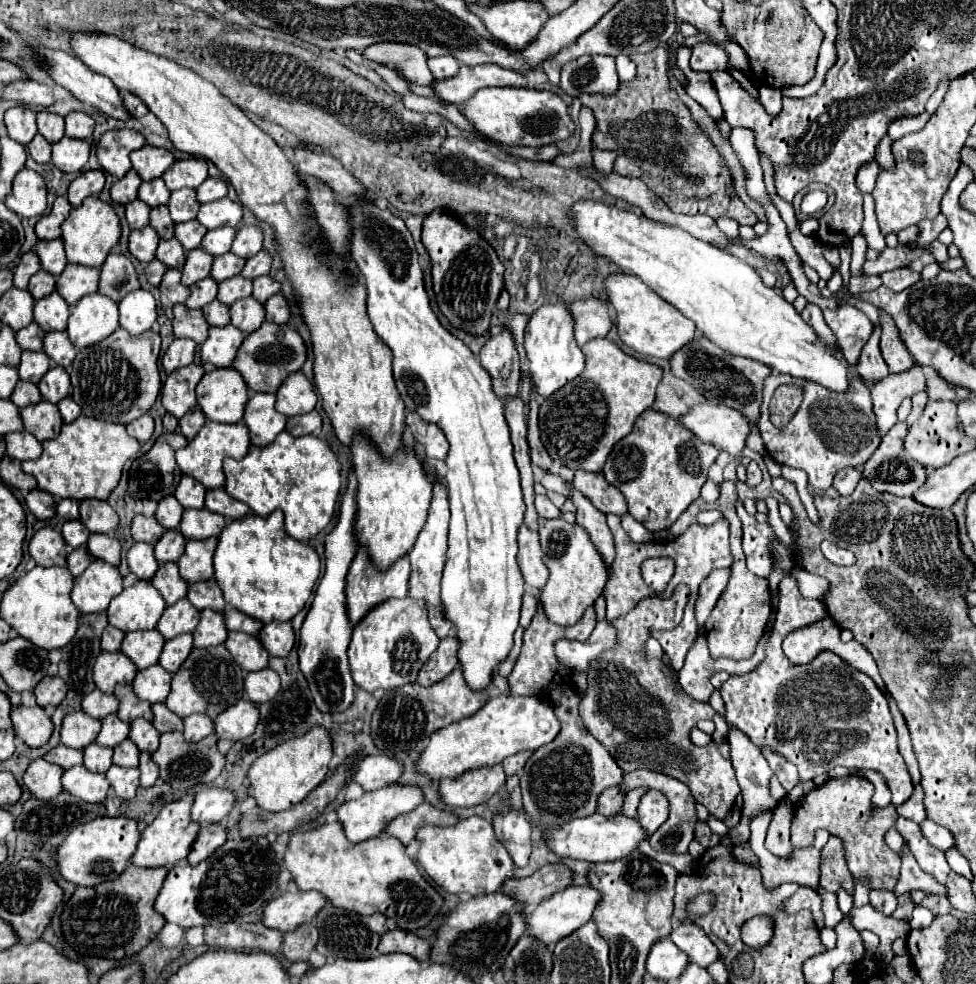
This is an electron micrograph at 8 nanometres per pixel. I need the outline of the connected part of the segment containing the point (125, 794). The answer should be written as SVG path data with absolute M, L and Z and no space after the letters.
M111 766L107 770L107 778L111 782L111 790L119 798L135 798L135 792L139 788L139 768L121 768Z

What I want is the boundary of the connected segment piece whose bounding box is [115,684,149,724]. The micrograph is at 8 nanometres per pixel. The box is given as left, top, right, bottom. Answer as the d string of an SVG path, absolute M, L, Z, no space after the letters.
M119 684L117 688L115 688L115 696L119 698L119 718L123 720L123 722L133 722L135 718L139 718L139 716L143 716L143 718L149 718L149 712L145 712L145 708L143 708L143 704L141 704L141 700L133 694L133 688L131 686L127 686L127 684Z

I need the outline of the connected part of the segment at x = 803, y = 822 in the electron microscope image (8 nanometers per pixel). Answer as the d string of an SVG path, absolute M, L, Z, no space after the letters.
M859 774L831 778L825 784L817 786L811 794L803 796L795 806L793 822L791 822L791 844L795 848L811 846L815 832L825 828L841 838L847 866L853 876L867 878L869 890L875 888L891 890L899 878L901 858L885 844L883 836L895 824L898 814L893 804L889 804L887 808L875 808L871 802L873 793L873 784Z

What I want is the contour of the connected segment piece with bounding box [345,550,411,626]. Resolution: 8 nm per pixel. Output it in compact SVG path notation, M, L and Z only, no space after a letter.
M359 550L349 566L349 572L347 572L347 586L345 586L347 602L345 602L345 606L347 606L347 616L351 618L351 626L357 626L371 608L383 604L385 600L407 596L407 582L409 582L409 572L411 572L407 556L399 558L387 572L375 570L375 566L367 560L369 560L367 554L363 554L363 550Z

